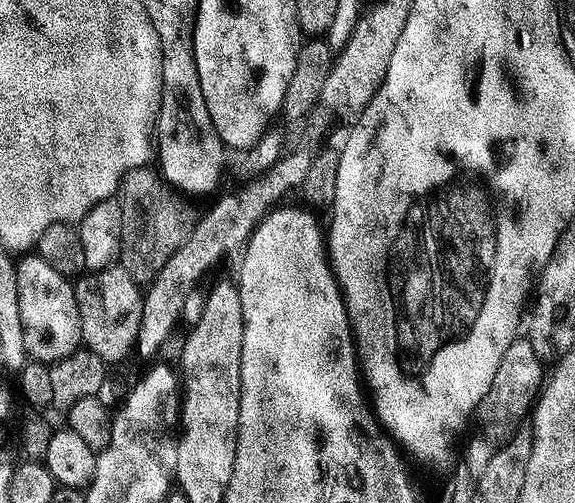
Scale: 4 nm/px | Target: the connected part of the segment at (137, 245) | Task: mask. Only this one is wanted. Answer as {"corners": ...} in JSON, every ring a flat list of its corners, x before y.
{"corners":[[153,167,132,169,121,176,115,199,121,204,121,251,119,264,139,283,156,279,163,271,163,263,179,251,195,224,184,196,174,189]]}

